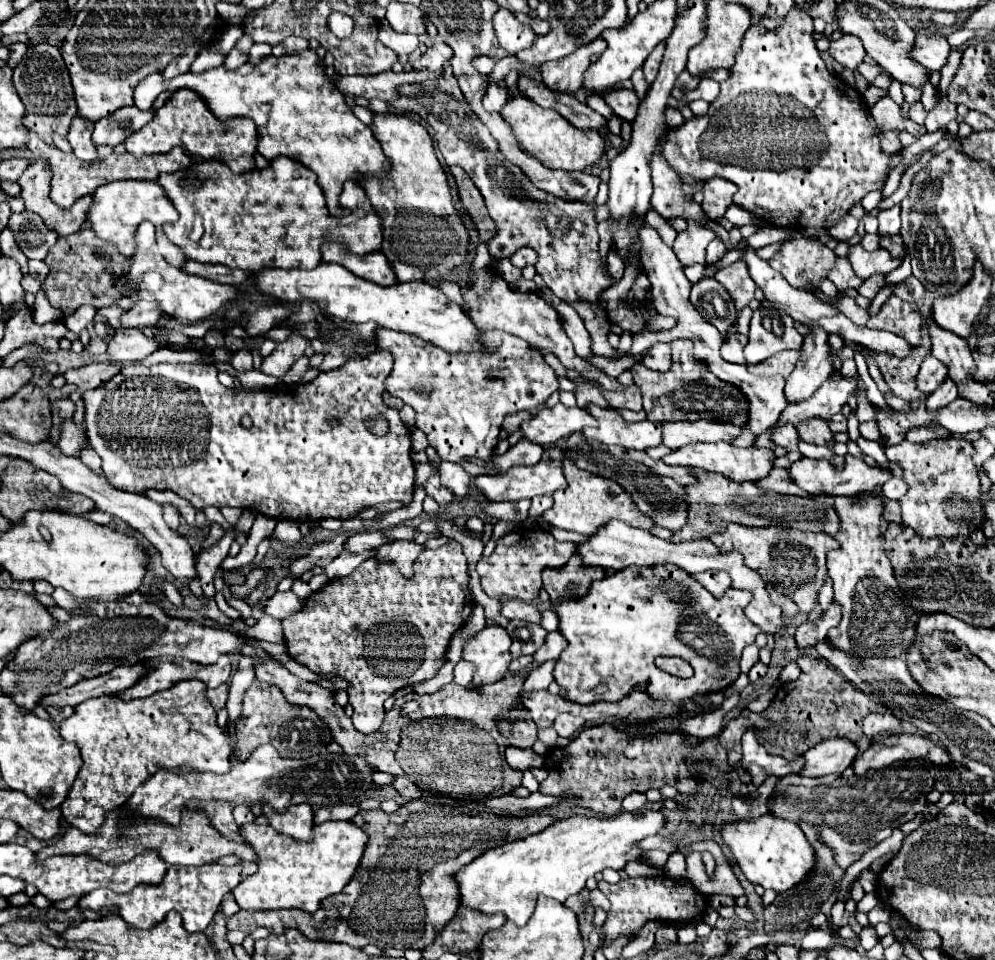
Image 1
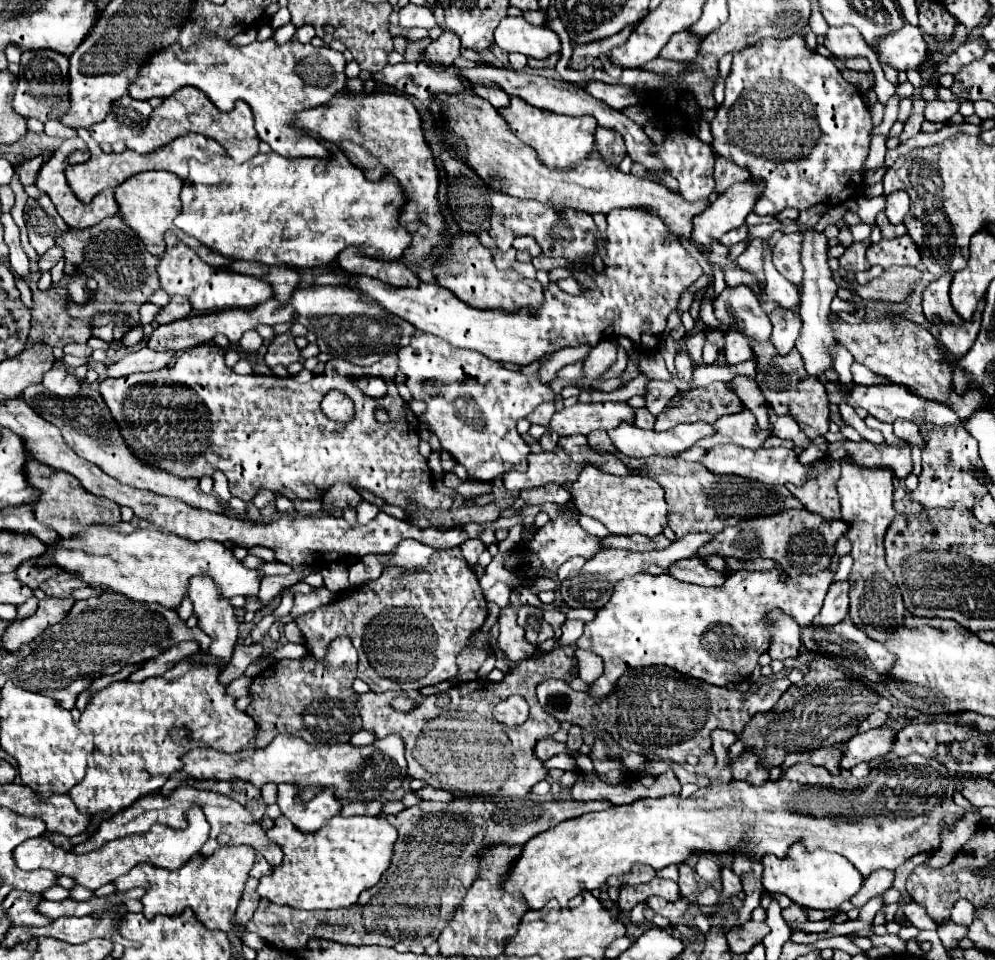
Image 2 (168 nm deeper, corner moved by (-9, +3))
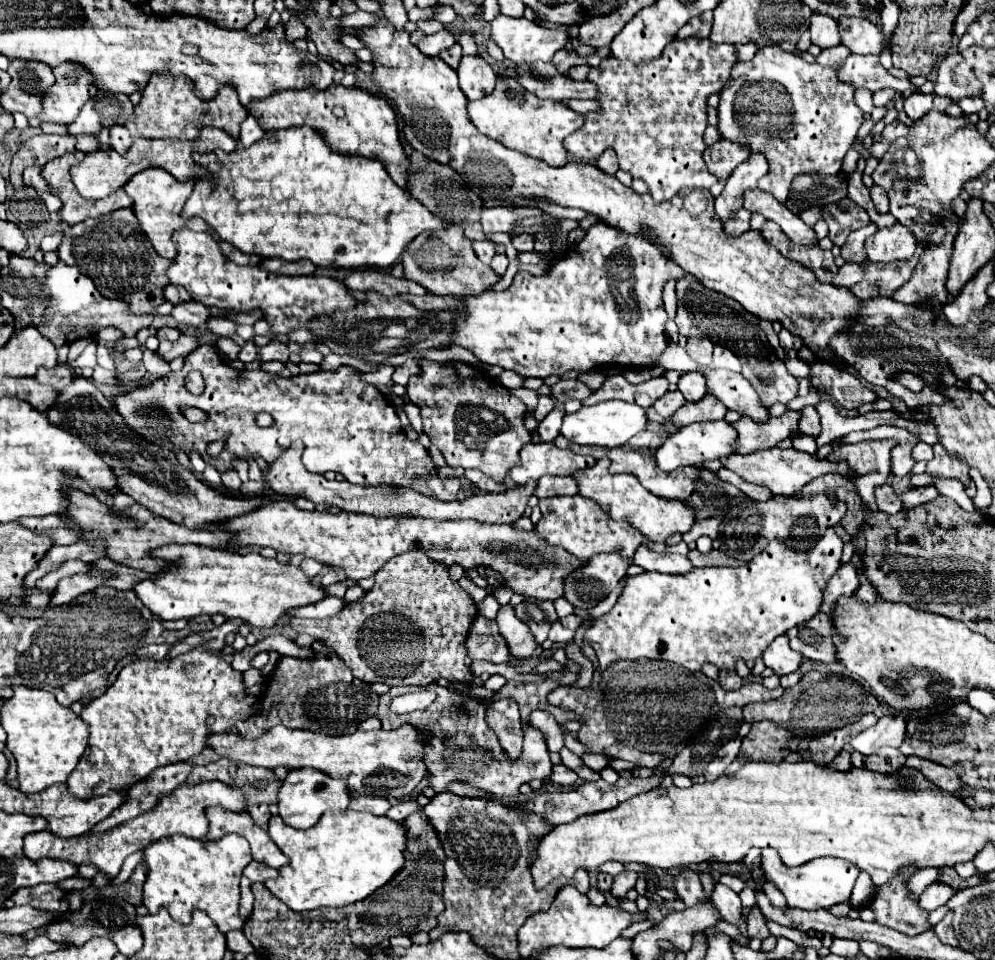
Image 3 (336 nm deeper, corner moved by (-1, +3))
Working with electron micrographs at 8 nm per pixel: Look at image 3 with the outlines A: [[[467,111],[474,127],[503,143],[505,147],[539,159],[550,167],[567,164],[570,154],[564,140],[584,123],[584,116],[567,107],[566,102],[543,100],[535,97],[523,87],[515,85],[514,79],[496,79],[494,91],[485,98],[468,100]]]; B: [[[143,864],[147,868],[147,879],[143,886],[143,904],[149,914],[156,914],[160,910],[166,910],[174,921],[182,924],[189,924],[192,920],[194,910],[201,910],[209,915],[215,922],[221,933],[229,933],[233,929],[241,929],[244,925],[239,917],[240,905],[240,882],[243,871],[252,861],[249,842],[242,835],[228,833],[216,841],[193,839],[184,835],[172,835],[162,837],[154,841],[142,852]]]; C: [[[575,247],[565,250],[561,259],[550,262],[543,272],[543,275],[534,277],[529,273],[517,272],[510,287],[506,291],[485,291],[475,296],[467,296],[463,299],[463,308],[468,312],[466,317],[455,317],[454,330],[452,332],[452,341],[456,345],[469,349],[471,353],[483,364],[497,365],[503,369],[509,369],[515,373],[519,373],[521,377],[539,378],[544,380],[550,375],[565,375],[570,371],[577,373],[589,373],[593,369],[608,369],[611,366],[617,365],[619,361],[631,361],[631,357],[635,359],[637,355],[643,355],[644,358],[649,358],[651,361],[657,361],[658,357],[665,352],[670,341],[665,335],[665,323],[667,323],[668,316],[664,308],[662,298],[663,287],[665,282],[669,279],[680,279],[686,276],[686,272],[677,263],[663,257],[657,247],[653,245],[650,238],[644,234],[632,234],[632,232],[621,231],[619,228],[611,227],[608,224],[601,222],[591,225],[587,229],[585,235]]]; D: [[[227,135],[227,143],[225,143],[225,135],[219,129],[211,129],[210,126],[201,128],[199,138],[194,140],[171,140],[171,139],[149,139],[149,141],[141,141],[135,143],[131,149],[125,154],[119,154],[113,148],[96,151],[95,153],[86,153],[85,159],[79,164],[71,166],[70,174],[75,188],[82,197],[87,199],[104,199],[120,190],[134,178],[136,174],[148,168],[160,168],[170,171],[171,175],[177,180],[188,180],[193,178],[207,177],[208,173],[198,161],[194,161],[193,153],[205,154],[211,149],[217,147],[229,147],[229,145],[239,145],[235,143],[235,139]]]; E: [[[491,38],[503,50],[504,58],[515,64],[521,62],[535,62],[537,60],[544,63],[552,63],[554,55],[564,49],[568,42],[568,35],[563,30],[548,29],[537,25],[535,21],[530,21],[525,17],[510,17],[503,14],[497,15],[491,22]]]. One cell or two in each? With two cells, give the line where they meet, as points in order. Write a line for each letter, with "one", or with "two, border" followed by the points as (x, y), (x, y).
A: one
B: one
C: one
D: one
E: one

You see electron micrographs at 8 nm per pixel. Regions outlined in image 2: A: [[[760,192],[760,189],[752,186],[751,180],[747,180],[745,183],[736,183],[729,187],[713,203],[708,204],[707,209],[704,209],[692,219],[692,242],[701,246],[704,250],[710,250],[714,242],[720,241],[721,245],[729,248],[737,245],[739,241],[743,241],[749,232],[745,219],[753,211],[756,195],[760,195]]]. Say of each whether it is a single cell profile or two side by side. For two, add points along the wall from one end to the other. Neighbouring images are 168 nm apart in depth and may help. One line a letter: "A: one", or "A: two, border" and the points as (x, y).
A: two, border (745, 225), (743, 224), (729, 230), (718, 240)

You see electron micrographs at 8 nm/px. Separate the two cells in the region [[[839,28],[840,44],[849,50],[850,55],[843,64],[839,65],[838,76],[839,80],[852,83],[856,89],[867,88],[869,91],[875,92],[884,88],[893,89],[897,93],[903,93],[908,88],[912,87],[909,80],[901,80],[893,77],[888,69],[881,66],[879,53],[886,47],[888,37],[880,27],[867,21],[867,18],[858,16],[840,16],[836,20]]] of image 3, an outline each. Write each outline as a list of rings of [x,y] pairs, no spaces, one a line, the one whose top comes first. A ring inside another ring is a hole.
[[[840,16],[836,20],[839,28],[840,44],[849,50],[850,54],[879,55],[886,47],[888,37],[880,27],[858,16]]]
[[[850,54],[838,68],[839,80],[852,83],[856,89],[867,88],[875,92],[884,88],[903,93],[912,87],[909,80],[893,77],[888,69],[881,66],[877,55]]]

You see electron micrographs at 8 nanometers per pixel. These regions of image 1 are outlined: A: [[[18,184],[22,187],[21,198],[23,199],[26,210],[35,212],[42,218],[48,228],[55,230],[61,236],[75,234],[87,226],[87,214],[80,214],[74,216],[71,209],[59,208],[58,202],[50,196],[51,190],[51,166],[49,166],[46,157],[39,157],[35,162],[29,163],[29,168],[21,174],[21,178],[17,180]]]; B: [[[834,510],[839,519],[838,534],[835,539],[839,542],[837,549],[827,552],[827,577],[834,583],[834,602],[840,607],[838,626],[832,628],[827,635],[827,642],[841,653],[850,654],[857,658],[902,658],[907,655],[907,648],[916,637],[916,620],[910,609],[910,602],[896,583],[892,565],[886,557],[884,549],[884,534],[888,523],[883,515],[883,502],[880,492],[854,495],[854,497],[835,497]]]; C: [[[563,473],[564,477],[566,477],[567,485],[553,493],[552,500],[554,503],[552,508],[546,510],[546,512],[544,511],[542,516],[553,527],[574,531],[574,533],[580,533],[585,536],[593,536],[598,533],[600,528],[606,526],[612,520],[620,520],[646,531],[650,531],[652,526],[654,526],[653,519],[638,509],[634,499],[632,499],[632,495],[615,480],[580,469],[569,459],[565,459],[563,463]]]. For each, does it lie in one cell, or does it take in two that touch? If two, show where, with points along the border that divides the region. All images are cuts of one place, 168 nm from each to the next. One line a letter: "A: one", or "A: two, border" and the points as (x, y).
A: one
B: one
C: one

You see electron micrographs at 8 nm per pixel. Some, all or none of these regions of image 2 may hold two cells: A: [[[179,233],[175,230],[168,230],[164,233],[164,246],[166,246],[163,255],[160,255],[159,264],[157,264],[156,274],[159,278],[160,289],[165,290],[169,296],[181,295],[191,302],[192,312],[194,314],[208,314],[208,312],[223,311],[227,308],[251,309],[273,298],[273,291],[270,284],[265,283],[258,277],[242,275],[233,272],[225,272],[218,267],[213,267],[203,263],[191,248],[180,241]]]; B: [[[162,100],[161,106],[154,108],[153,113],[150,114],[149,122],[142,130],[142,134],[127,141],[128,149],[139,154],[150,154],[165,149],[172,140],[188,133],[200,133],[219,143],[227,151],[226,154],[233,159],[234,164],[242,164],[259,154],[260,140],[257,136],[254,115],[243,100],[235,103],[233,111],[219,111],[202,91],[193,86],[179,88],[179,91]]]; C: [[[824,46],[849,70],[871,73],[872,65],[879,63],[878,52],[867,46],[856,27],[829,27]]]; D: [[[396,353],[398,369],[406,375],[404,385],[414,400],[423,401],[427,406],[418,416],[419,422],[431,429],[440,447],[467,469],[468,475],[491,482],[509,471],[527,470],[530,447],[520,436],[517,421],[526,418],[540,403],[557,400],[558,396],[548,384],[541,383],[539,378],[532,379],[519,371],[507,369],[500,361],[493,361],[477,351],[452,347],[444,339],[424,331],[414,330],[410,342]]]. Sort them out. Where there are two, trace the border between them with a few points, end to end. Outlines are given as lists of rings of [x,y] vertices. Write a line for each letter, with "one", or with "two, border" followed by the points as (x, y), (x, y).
A: one
B: one
C: two, border (843, 61), (849, 58), (865, 57), (872, 64)
D: one

